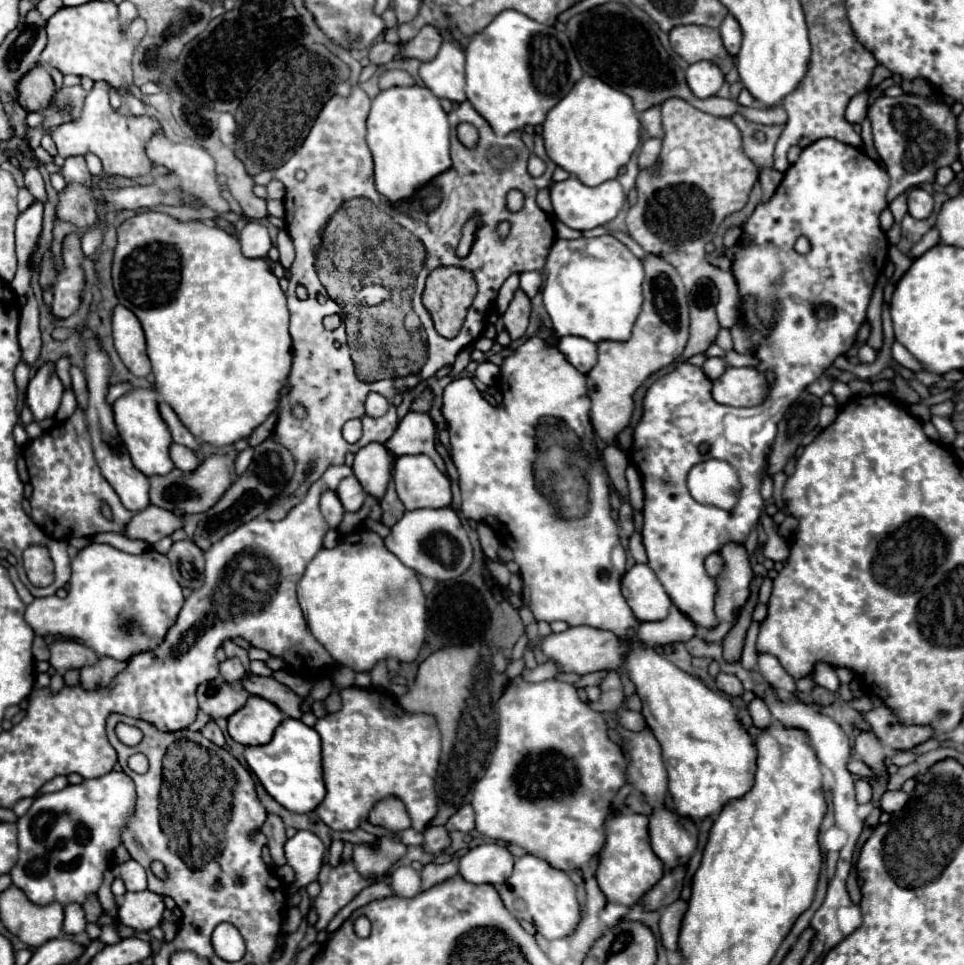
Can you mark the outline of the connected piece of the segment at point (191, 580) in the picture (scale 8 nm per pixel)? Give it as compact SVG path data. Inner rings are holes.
M187 539L187 541L173 543L167 557L173 565L173 575L181 587L187 589L203 587L205 559L203 559L203 551L193 541Z

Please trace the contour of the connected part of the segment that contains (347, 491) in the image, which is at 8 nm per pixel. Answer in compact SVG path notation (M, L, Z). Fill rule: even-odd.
M351 475L351 477L347 477L347 479L343 479L343 481L339 483L339 487L337 487L337 497L339 497L339 501L343 503L345 511L355 513L355 511L359 511L359 509L363 507L363 501L365 501L367 495L365 495L363 487L359 485L359 481Z

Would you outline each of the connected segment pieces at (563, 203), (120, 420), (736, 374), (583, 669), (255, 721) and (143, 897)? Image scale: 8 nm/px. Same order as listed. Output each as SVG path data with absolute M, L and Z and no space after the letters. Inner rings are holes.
M569 177L551 187L551 201L553 201L553 211L559 221L563 221L571 229L585 231L585 229L593 229L597 225L605 225L611 219L615 219L625 203L625 193L623 193L619 181L615 181L615 179L605 181L597 187L587 187L579 179Z
M149 389L129 391L115 401L113 415L115 415L115 425L119 431L119 437L121 437L123 445L127 447L133 465L147 477L167 475L173 469L173 461L169 459L171 435L169 435L165 421L159 417L157 393L149 391Z
M729 367L713 381L713 399L733 407L753 407L763 403L769 393L769 379L753 367Z
M569 627L563 633L551 633L549 637L543 639L541 649L545 657L559 667L561 673L577 673L577 675L587 675L603 669L619 669L625 653L623 643L619 643L613 633L593 627Z
M251 695L249 701L229 717L229 735L233 741L251 747L271 741L275 727L285 719L285 713L273 703Z
M151 891L125 893L119 899L119 923L135 931L149 931L159 925L165 911L163 899Z

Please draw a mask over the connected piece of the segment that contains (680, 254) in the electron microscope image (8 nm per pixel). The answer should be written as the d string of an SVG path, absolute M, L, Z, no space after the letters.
M667 99L661 111L665 129L661 165L657 173L639 171L637 203L627 213L627 231L647 253L665 257L679 271L687 291L697 279L711 277L719 289L719 323L731 329L739 319L737 285L733 275L723 275L723 269L707 263L705 243L713 239L719 223L729 213L745 207L747 195L757 181L757 167L743 153L741 133L731 121L707 115L683 99Z

